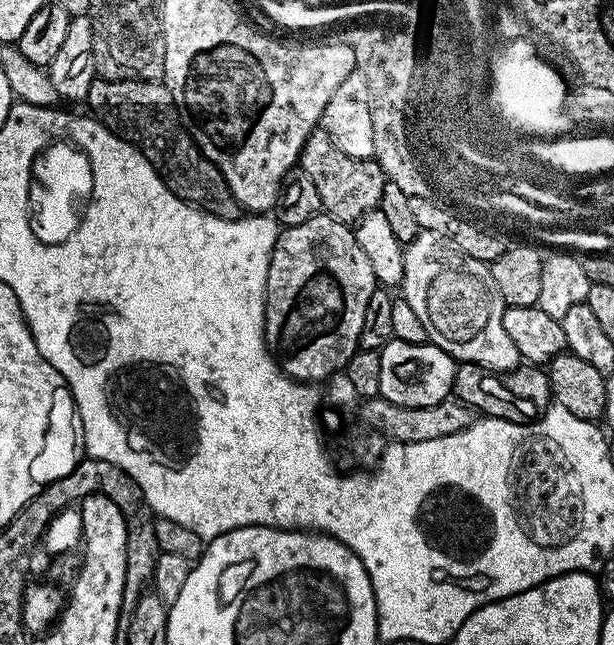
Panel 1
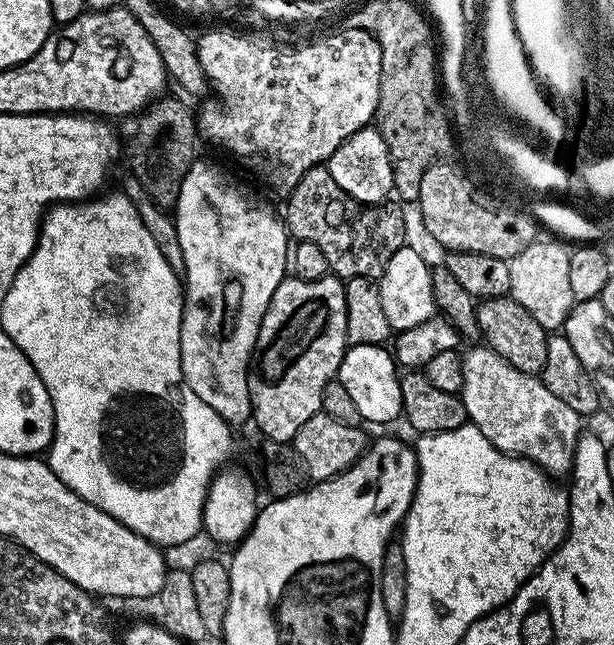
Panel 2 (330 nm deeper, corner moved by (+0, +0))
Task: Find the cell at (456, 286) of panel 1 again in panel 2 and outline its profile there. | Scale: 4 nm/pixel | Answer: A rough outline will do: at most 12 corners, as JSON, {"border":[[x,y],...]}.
{"border":[[493,348],[463,353],[470,423],[553,478],[581,416]]}

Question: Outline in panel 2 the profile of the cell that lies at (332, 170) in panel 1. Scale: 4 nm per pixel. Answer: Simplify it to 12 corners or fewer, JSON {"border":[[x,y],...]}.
{"border":[[326,166],[302,174],[282,219],[347,282],[405,247],[400,206],[361,204]]}

